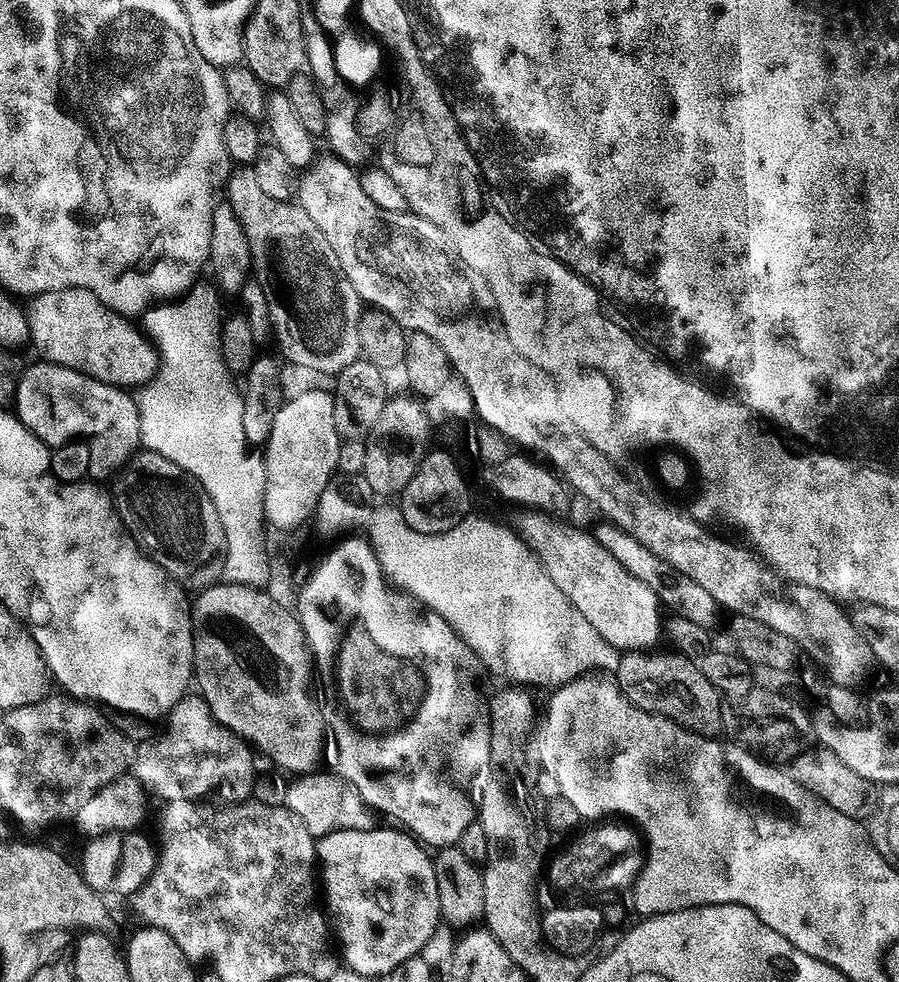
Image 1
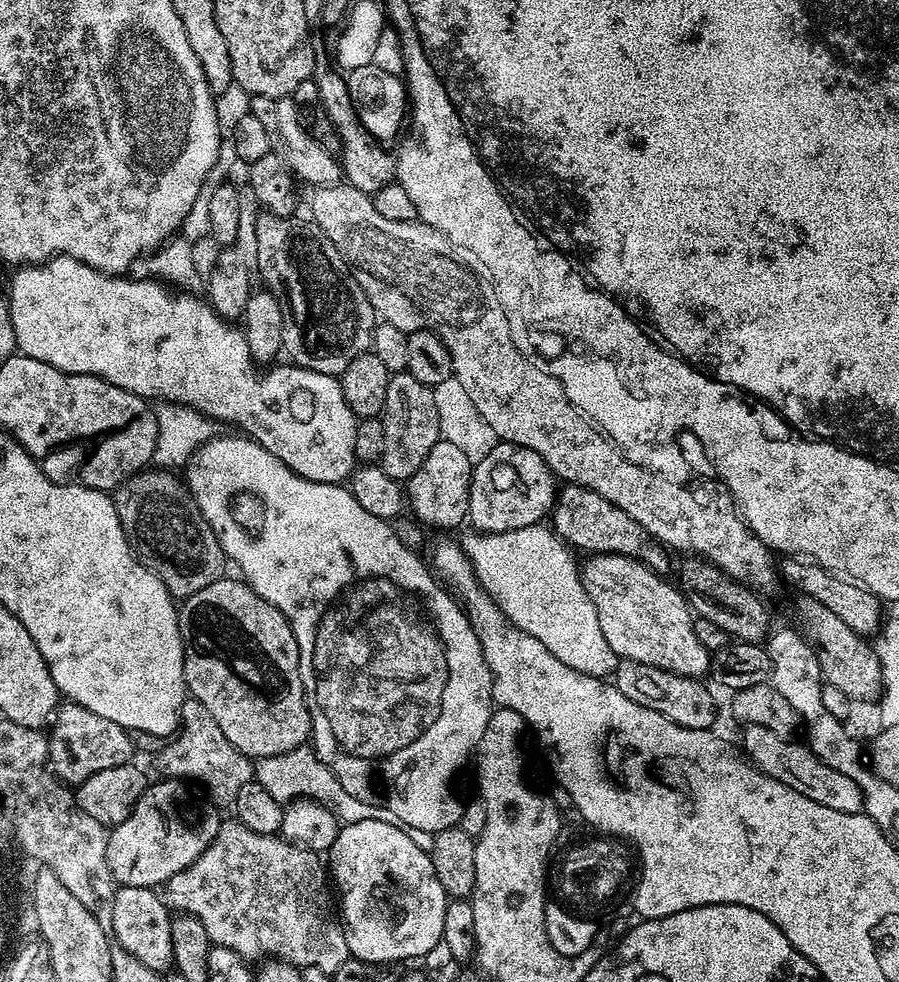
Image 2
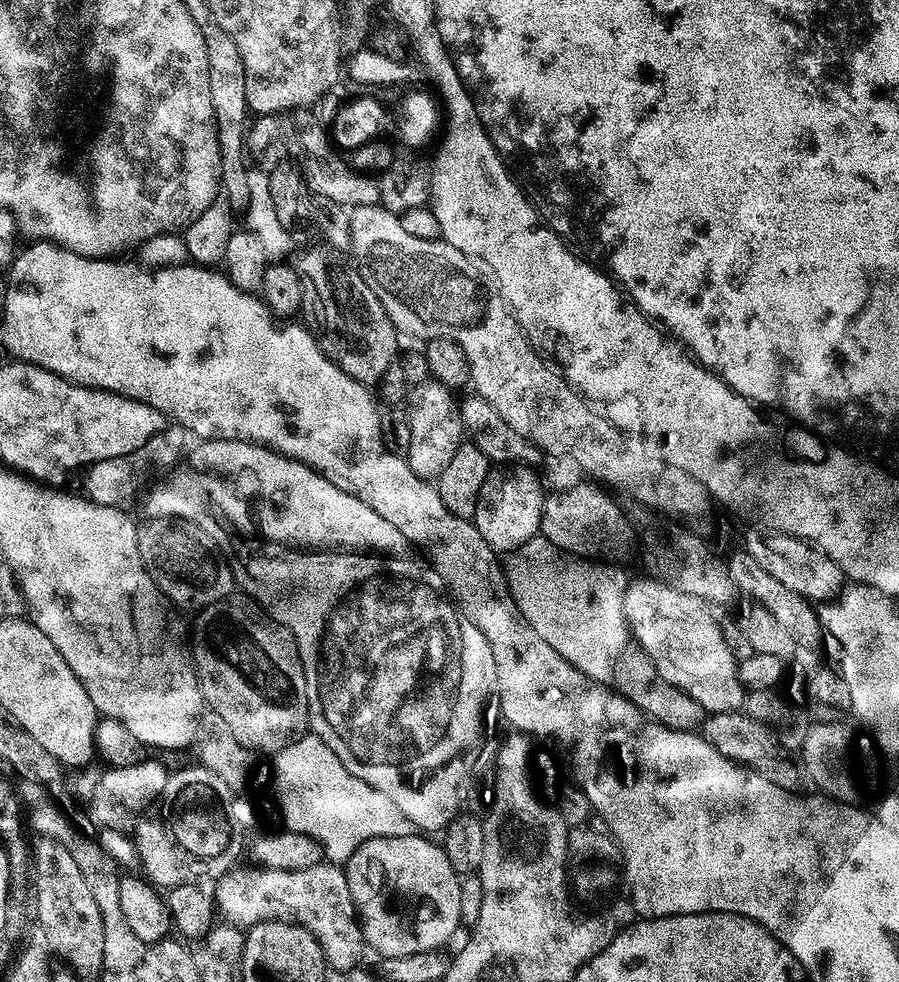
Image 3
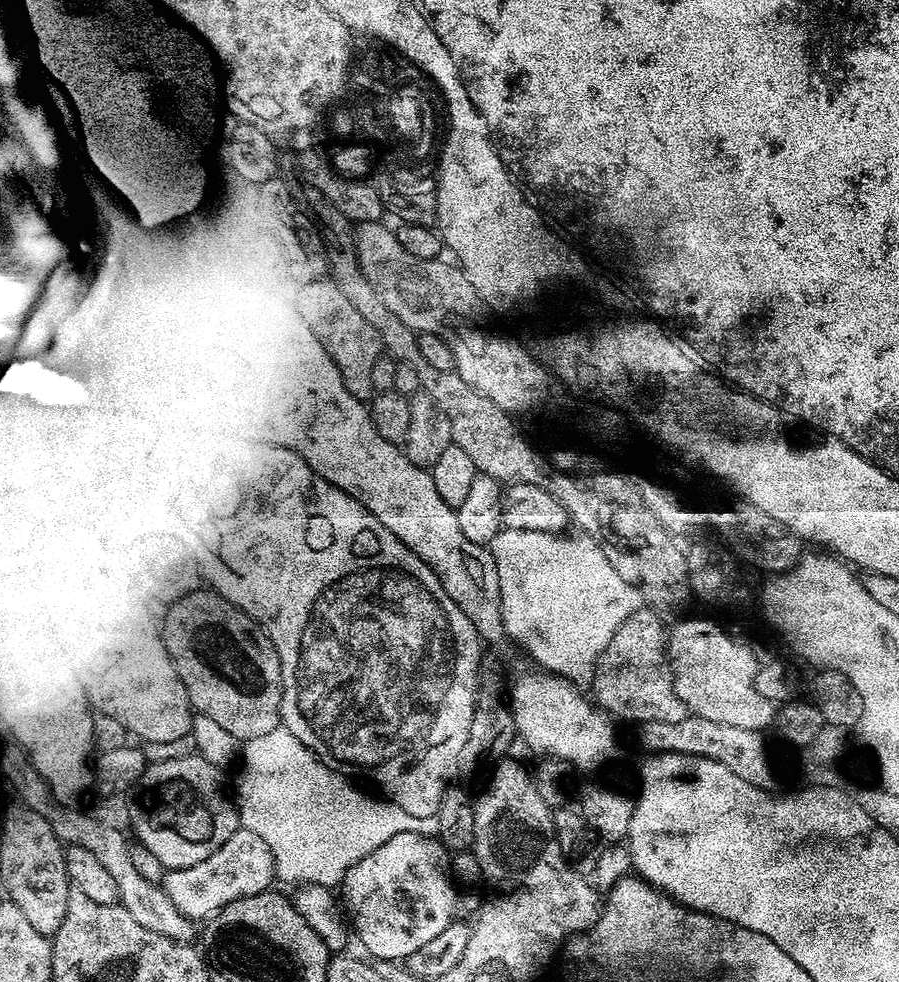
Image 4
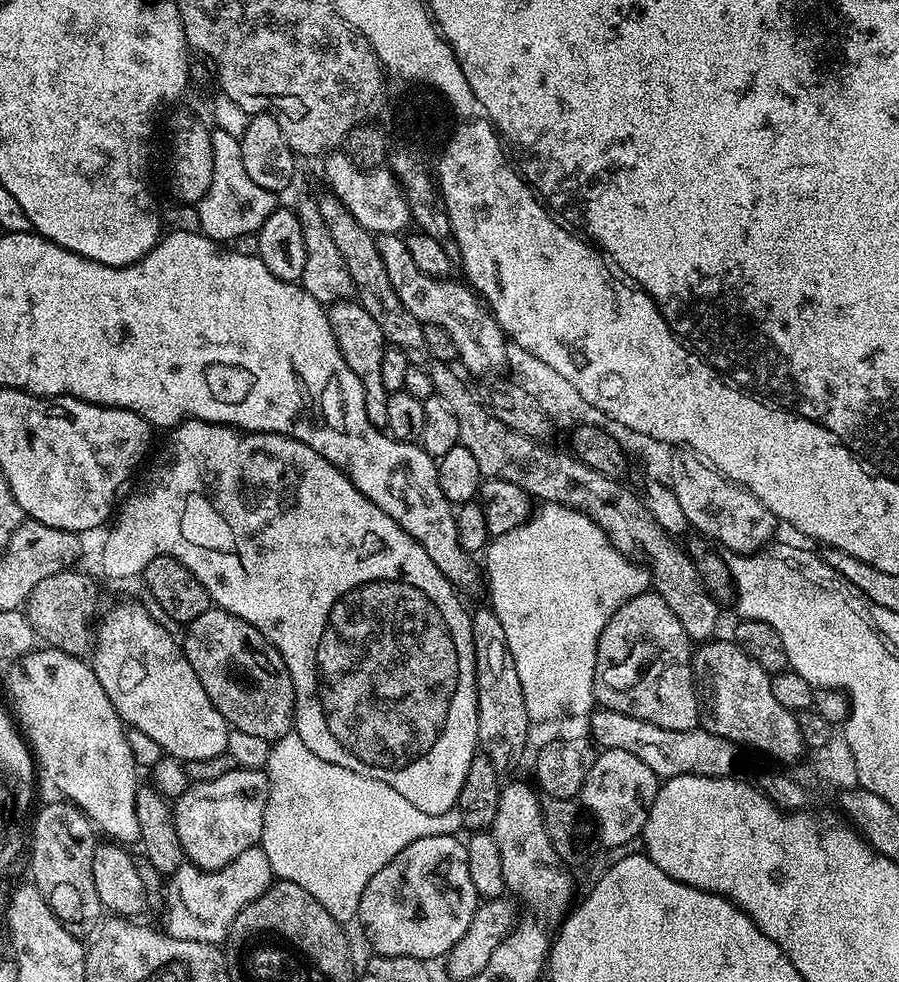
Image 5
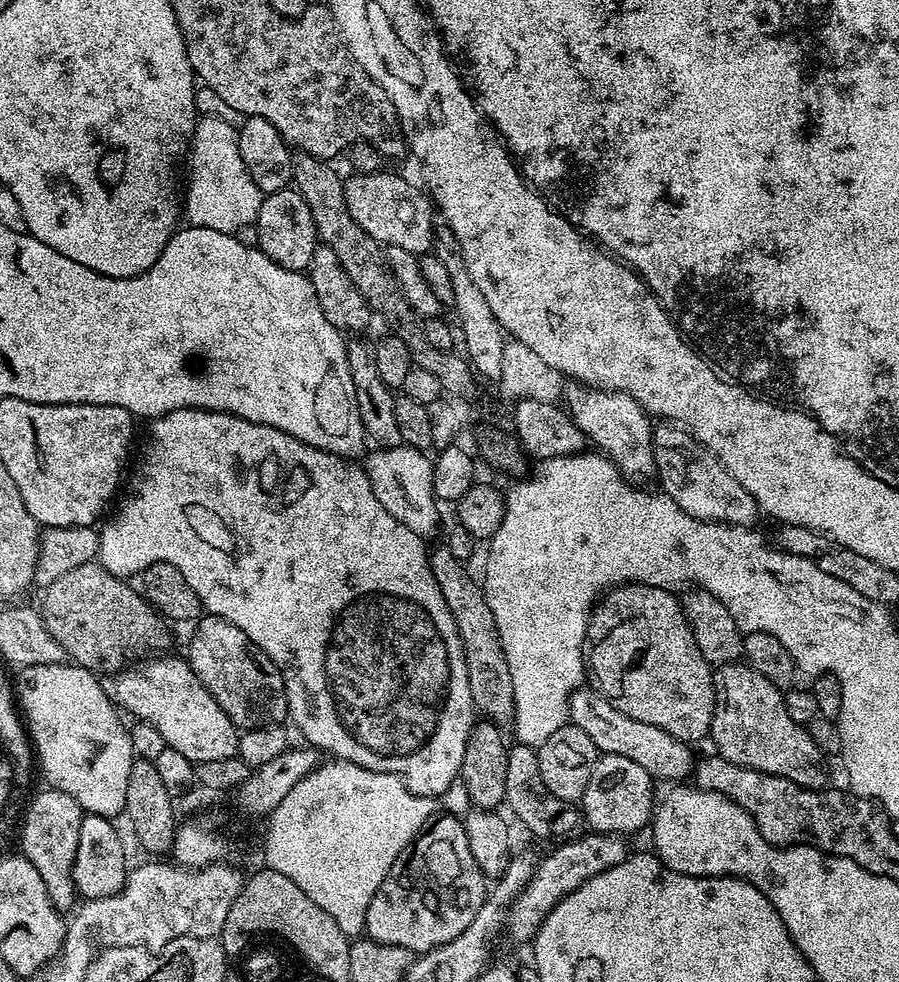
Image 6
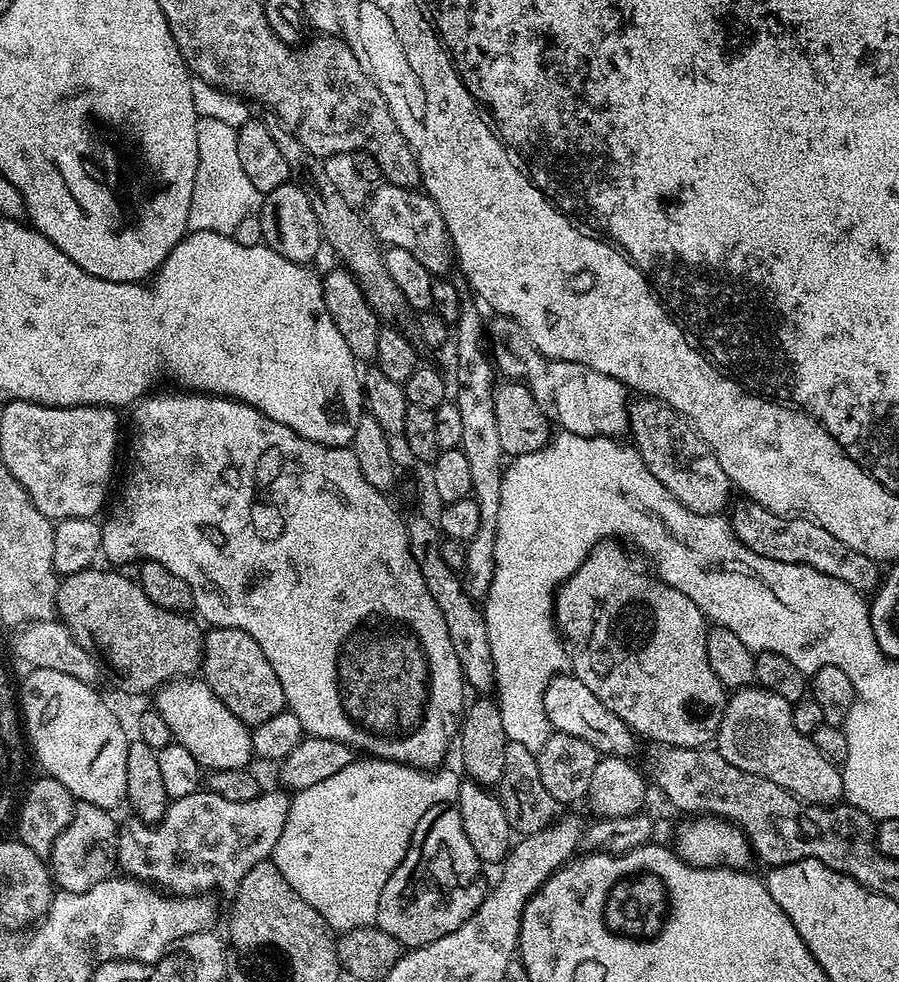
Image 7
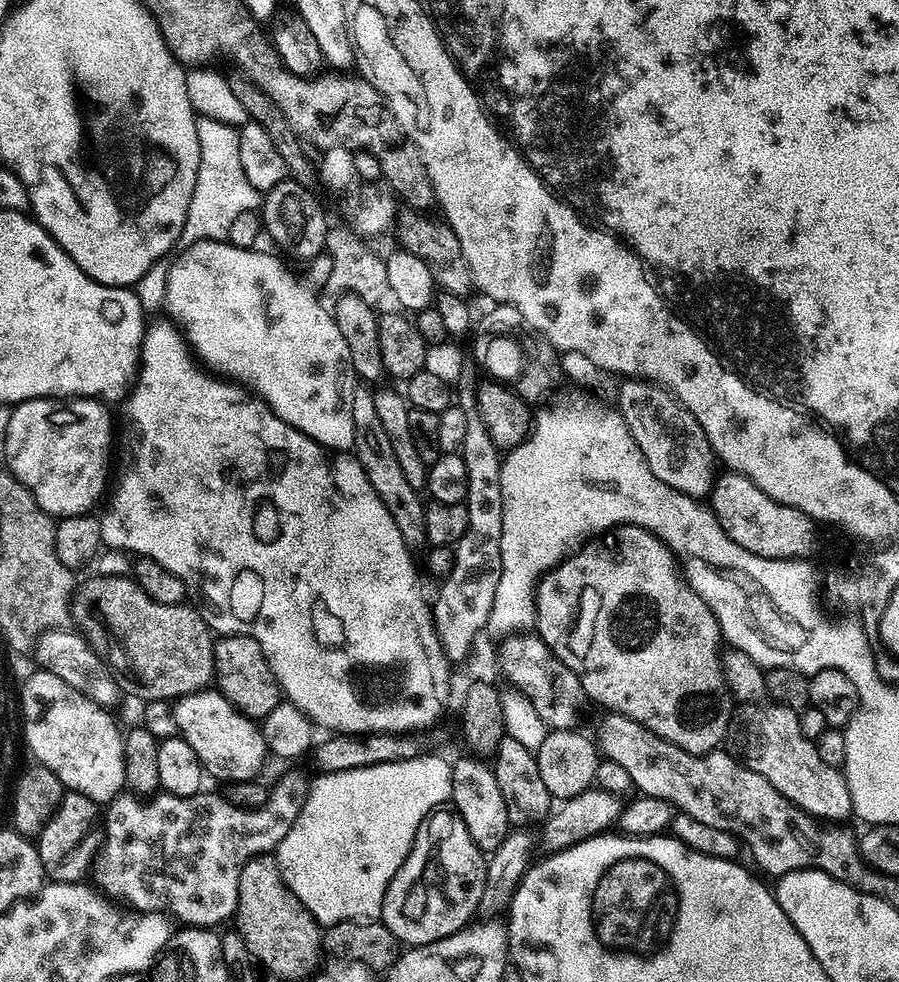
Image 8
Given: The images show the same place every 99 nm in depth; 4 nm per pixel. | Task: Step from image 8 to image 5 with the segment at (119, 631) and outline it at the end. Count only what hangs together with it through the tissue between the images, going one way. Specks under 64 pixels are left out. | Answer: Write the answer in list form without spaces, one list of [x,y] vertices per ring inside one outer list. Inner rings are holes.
[[[62,571],[38,583],[28,596],[26,615],[37,637],[47,647],[84,658],[94,648],[94,625],[101,611],[100,588],[86,573],[76,571]]]

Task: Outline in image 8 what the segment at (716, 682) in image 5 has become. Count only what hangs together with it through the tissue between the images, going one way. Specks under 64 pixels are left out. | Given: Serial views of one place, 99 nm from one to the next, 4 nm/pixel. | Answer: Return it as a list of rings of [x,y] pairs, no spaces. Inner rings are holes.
[[[775,702],[765,703],[763,706],[748,706],[743,709],[744,713],[735,717],[734,723],[730,728],[730,744],[734,749],[735,755],[750,770],[762,774],[778,794],[782,794],[794,806],[798,806],[809,816],[816,817],[821,822],[844,822],[847,816],[853,815],[852,799],[848,783],[844,780],[843,771],[839,768],[831,768],[820,759],[816,744],[806,735],[802,734],[800,716],[793,709]]]

